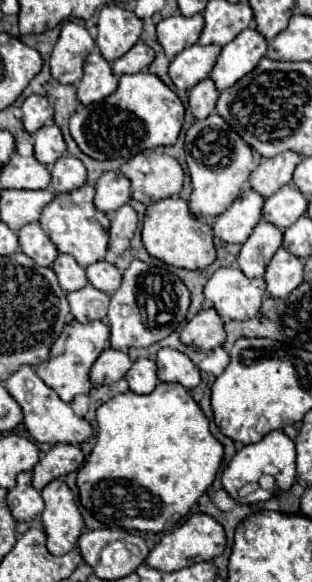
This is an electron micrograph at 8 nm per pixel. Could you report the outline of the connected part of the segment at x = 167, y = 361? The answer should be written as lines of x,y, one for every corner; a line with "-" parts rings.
161,348
157,352
157,376
161,382
177,382
187,390
195,388
201,382
199,368
183,354
173,348

